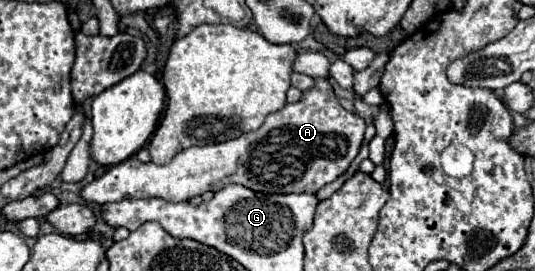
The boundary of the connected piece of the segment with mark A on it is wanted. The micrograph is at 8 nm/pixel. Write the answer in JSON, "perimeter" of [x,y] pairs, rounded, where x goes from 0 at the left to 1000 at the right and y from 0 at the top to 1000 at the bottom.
{"perimeter":[[[594,284],[587,292],[587,321],[568,336],[557,380],[538,380],[523,410],[505,417],[486,476],[419,528],[351,542],[314,609],[262,601],[254,579],[243,579],[161,683],[153,727],[183,756],[236,727],[295,727],[336,749],[385,705],[411,705],[430,675],[449,675],[490,712],[591,712],[650,624],[677,542],[680,483],[684,446],[632,380],[613,284]]]}

